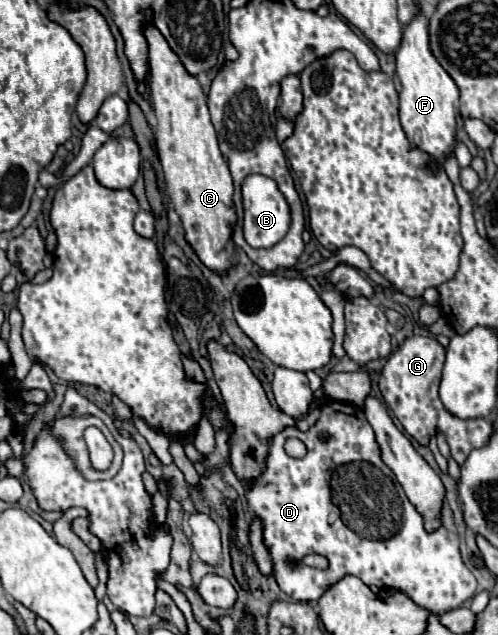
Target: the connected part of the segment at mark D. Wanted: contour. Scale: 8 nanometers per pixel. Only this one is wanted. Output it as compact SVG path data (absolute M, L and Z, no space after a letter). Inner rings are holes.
M328 399L328 403L320 407L320 417L316 425L312 425L308 431L300 431L298 427L290 425L274 435L270 439L266 455L266 469L262 471L262 475L258 475L258 479L250 479L250 483L244 483L244 491L252 515L262 523L262 541L274 563L276 583L294 601L316 601L332 583L336 583L344 575L356 575L370 587L394 587L414 599L414 603L426 607L430 613L436 615L456 609L464 601L474 597L476 577L470 573L460 557L458 535L450 533L446 527L426 531L422 515L408 501L400 483L394 479L394 473L382 463L374 431L366 421L362 409L356 409L350 403ZM288 437L296 437L306 445L308 451L302 459L286 455L284 443ZM340 465L342 495L340 499L334 499L330 479ZM312 553L326 557L330 563L328 569L316 569L300 563L306 555ZM286 557L294 559L296 567L290 567L286 563Z

